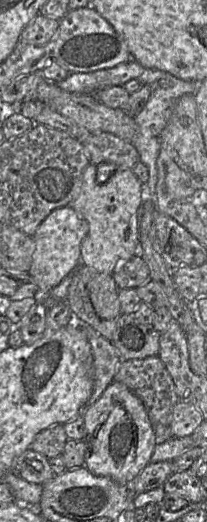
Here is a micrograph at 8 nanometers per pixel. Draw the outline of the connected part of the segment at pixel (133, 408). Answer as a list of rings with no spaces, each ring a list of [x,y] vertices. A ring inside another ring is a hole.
[[[113,381],[95,403],[85,407],[82,415],[85,424],[84,466],[91,473],[126,484],[150,463],[156,445],[154,430],[143,403],[124,384]]]

